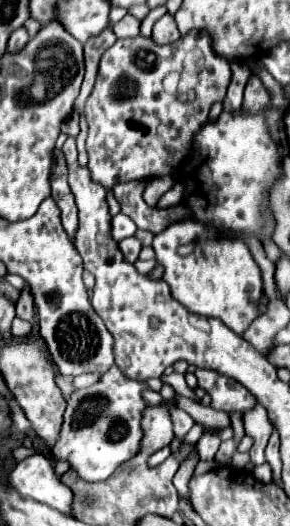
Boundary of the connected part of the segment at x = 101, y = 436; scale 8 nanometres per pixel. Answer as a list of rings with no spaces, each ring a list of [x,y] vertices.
[[[113,365],[101,381],[91,387],[75,389],[73,377],[63,375],[57,375],[57,385],[67,401],[61,439],[53,449],[57,461],[69,461],[85,481],[103,481],[117,469],[117,465],[139,453],[143,439],[141,413],[147,407],[141,397],[141,391],[147,389],[145,383],[133,383],[133,379]]]

